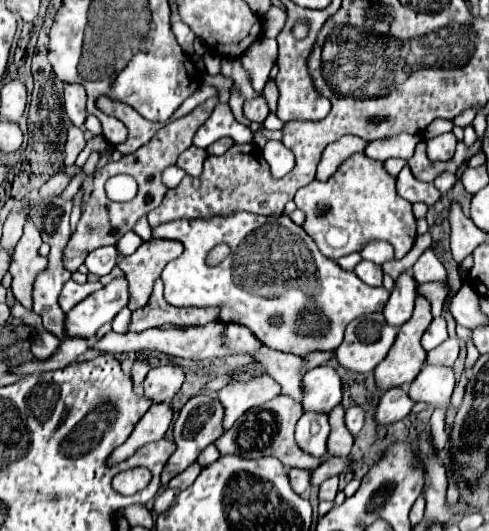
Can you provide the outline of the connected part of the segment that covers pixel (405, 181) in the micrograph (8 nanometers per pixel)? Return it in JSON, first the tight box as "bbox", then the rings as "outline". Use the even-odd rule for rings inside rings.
{"bbox":[397,166,439,206],"outline":[[[403,166],[403,170],[397,176],[397,194],[409,202],[425,202],[427,206],[433,206],[439,200],[439,192],[435,190],[435,186],[417,182],[409,166]]]}

